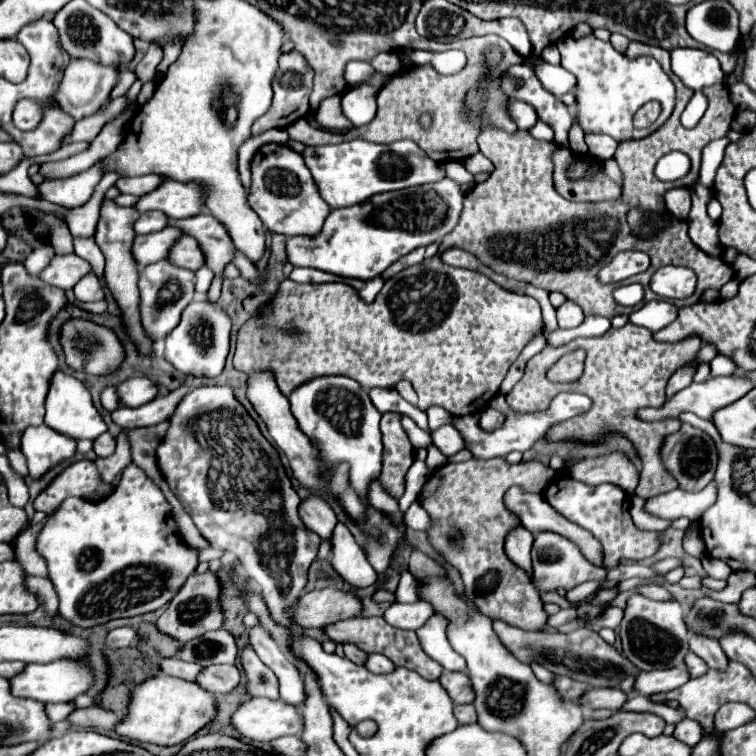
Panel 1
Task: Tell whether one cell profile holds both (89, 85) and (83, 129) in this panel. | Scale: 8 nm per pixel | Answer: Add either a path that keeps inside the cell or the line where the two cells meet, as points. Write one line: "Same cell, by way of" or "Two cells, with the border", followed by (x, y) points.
Two cells, with the border (75, 121), (96, 115), (96, 112), (99, 112), (100, 108), (109, 102), (109, 99)

